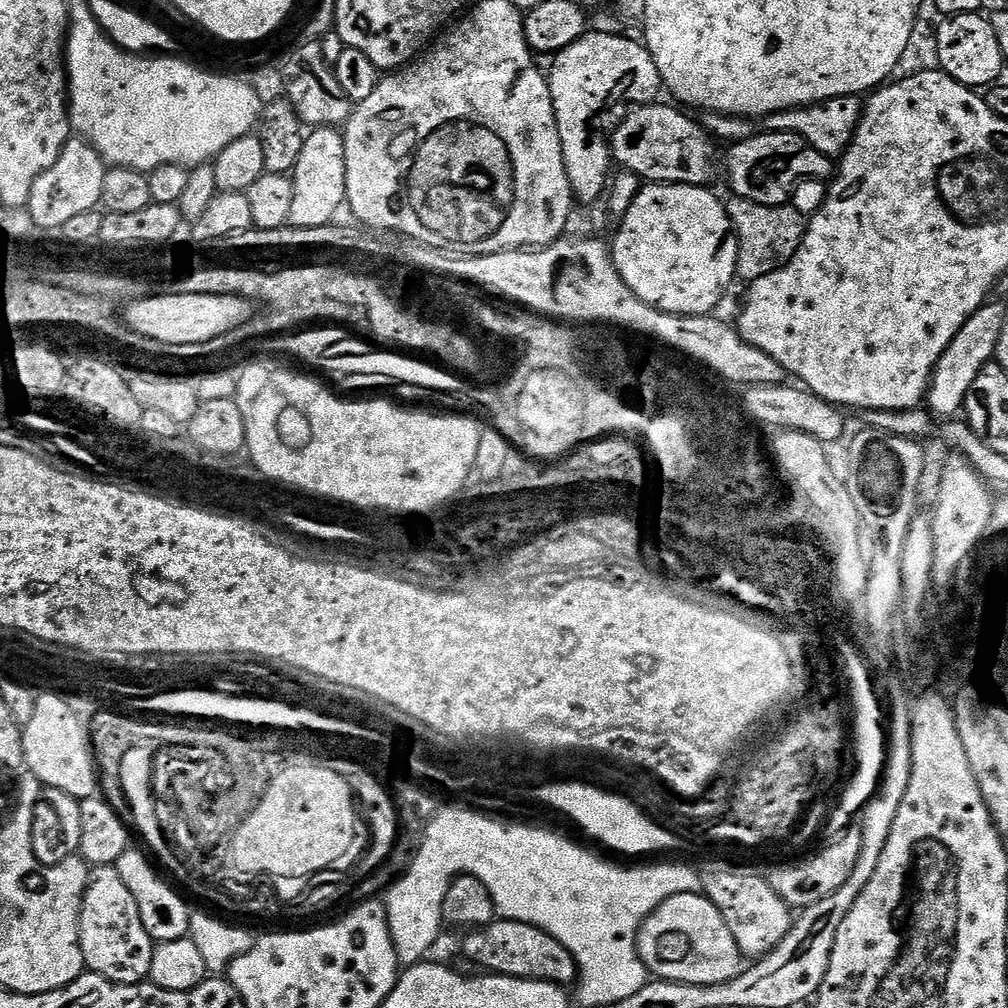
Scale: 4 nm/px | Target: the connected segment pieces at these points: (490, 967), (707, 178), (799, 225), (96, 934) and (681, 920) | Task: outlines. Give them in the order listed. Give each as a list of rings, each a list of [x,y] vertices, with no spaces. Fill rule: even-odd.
[[[497,918],[483,928],[469,931],[465,936],[468,937],[464,940],[464,952],[480,967],[477,969],[487,970],[497,976],[545,980],[561,986],[572,986],[577,983],[576,963],[570,950],[566,950],[562,942],[550,938],[550,934],[526,922]]]
[[[653,102],[633,107],[622,123],[610,134],[612,158],[628,172],[641,176],[644,182],[654,184],[695,184],[697,186],[711,185],[712,175],[718,172],[718,156],[713,137],[699,119],[691,120],[687,111],[673,106],[671,103]]]
[[[741,196],[727,201],[728,217],[736,233],[736,275],[751,282],[786,266],[794,258],[804,240],[806,218],[791,203],[782,206],[762,206]]]
[[[102,864],[89,871],[88,889],[80,907],[80,945],[87,971],[97,972],[102,978],[119,984],[142,984],[148,980],[154,941],[146,934],[146,926],[142,926],[142,914],[138,914],[134,894],[130,894],[126,882],[122,882],[122,874],[118,874],[113,865]]]
[[[700,892],[666,898],[642,922],[636,949],[653,977],[683,984],[730,982],[742,970],[742,957],[726,918]],[[741,963],[741,964],[740,964]]]

